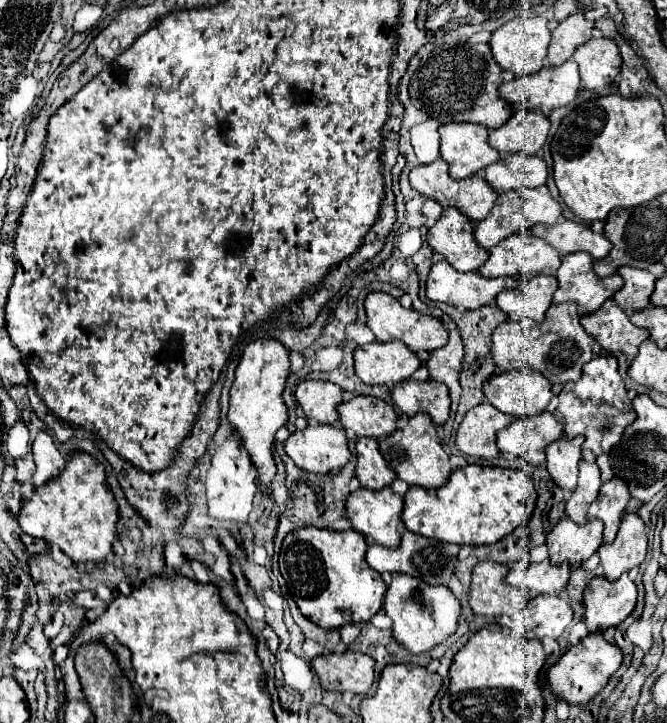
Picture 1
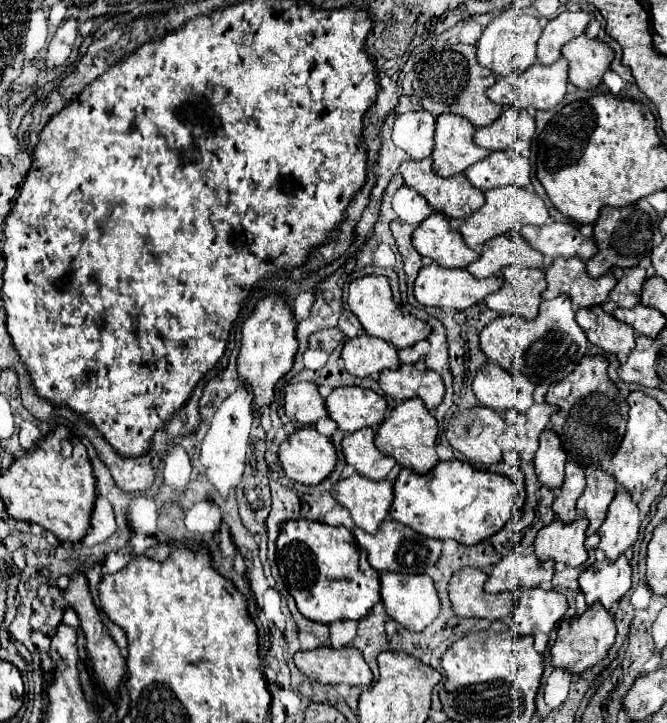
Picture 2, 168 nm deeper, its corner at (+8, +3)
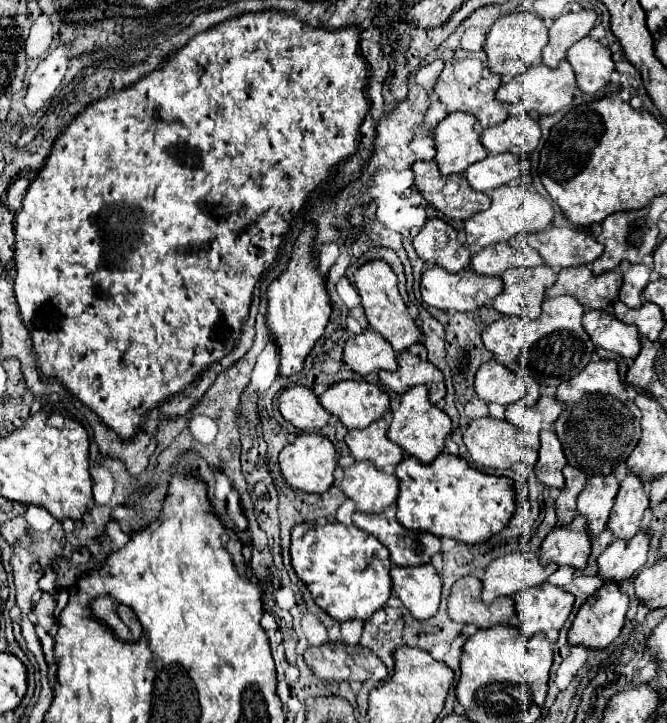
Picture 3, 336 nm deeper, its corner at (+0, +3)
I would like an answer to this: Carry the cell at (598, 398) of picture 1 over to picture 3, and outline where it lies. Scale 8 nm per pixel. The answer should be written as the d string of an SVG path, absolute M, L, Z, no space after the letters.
M613 360L589 362L575 378L571 378L569 382L563 382L557 388L557 400L565 404L565 412L553 424L555 434L561 440L569 466L579 468L585 476L611 474L619 464L625 462L625 458L633 452L633 446L639 442L641 410L627 398L627 392L617 374L617 364Z

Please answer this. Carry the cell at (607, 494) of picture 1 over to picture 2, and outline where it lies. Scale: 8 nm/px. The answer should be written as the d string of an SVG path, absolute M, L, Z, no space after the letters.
M595 470L593 474L587 476L587 486L585 486L585 490L577 502L579 516L589 520L587 536L591 536L599 530L615 494L617 494L617 484L609 472Z

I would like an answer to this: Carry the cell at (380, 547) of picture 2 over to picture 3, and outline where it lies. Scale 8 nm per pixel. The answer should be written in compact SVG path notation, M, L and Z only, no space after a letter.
M355 512L353 514L353 522L361 530L367 530L369 534L379 536L379 542L383 546L387 546L387 550L391 552L391 562L397 564L397 566L421 566L421 564L427 564L431 560L431 556L441 550L441 542L439 542L437 536L433 536L429 532L413 532L413 530L407 530L397 520L387 520L383 514Z

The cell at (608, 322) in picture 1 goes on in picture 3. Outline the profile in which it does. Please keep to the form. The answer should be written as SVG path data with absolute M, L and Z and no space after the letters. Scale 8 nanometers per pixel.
M605 310L585 312L583 328L587 330L595 346L601 346L623 358L637 358L641 350L637 328L631 324L623 324Z

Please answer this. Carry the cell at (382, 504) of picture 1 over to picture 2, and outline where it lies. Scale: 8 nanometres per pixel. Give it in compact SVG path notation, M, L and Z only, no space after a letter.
M351 474L335 484L331 496L335 496L335 500L349 510L357 528L377 532L389 514L389 506L393 502L393 484L389 480L373 482L365 476Z

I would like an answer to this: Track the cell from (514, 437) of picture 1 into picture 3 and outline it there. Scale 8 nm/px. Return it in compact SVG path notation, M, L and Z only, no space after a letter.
M543 394L533 408L525 406L521 400L507 406L505 420L515 424L516 428L523 428L525 432L535 432L537 445L539 445L538 432L550 428L551 424L557 420L557 416L563 412L563 408L565 406L559 400Z

